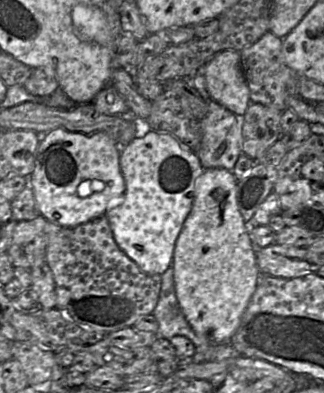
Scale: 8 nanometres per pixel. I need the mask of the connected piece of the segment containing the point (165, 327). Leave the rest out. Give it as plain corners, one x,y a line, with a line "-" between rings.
172,265
161,275
161,291
153,315
159,323
158,336
160,337
170,340
174,336
185,336
193,341
198,353
204,353
209,346
214,344
208,337
197,334
187,321
177,299

